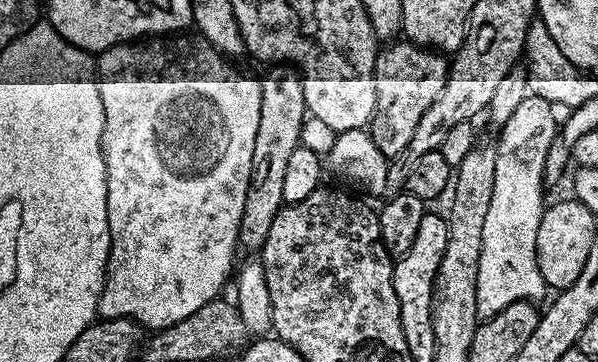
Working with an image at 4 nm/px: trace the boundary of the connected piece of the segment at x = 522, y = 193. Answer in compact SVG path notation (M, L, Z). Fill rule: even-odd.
M527 94L497 133L496 183L492 186L492 203L488 205L484 221L484 246L480 246L480 270L476 274L479 317L492 317L512 306L512 302L537 301L537 296L544 292L540 266L536 262L536 230L540 230L544 211L544 162L560 131L554 112L544 98Z

